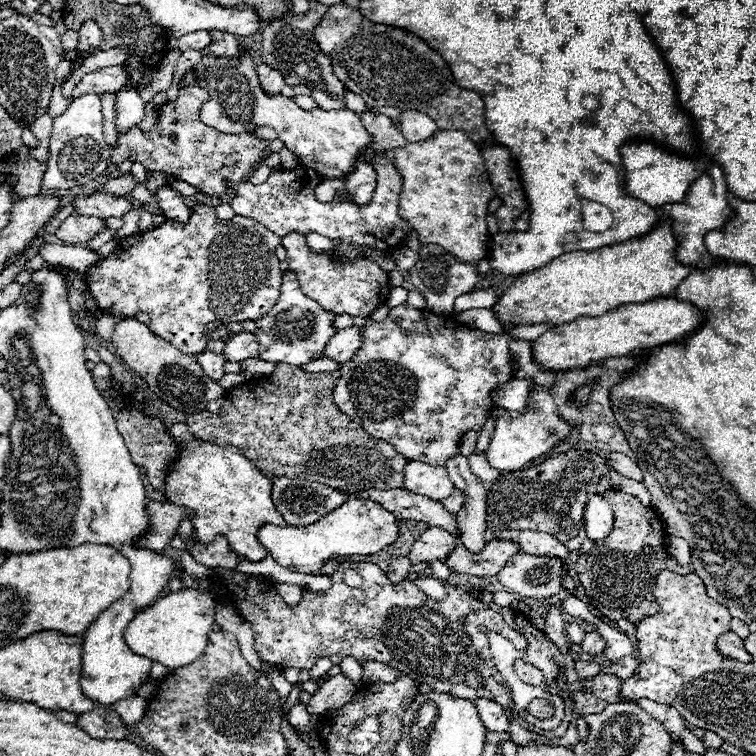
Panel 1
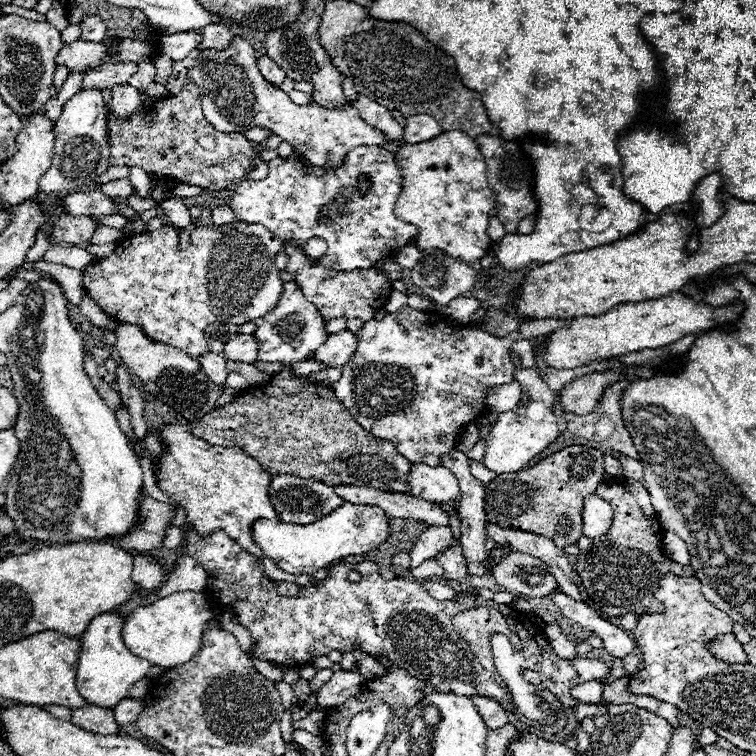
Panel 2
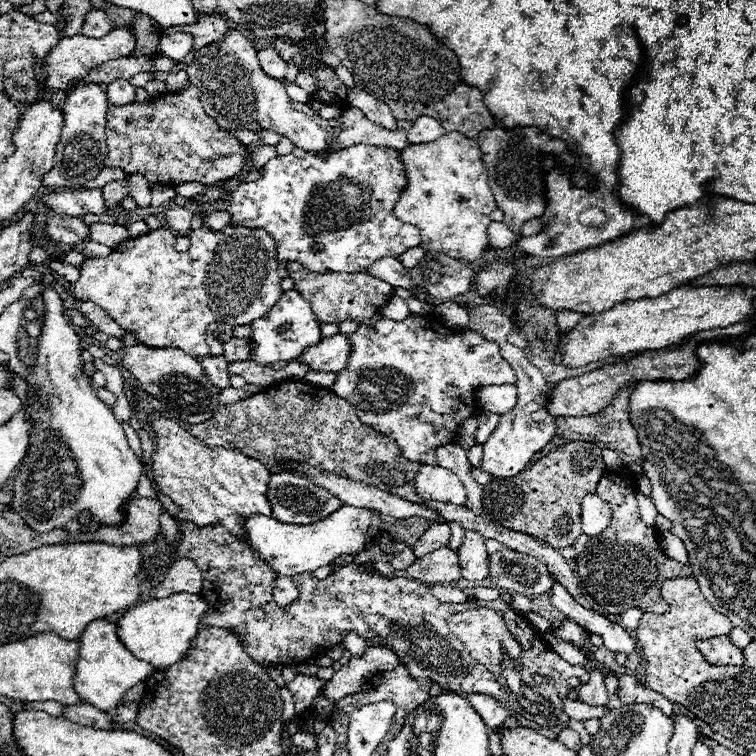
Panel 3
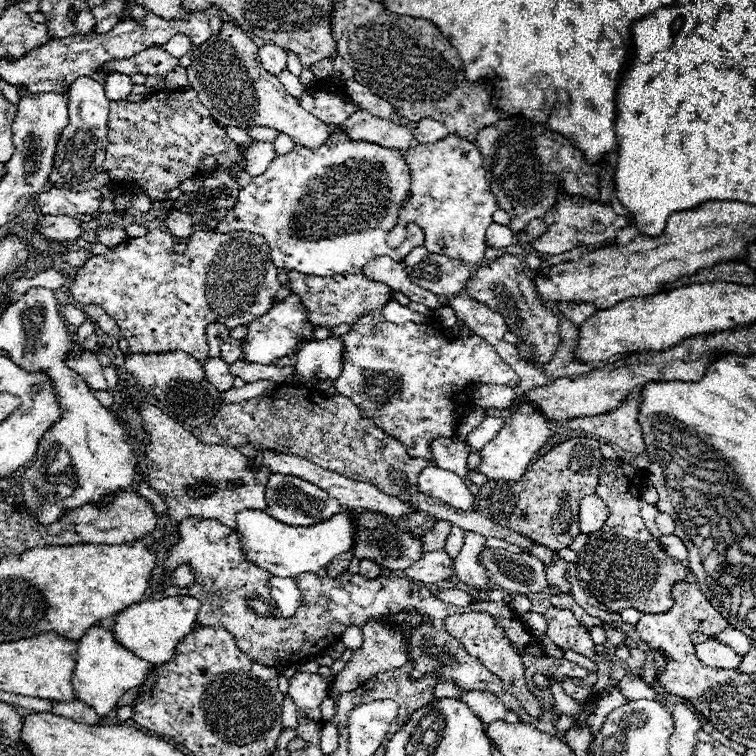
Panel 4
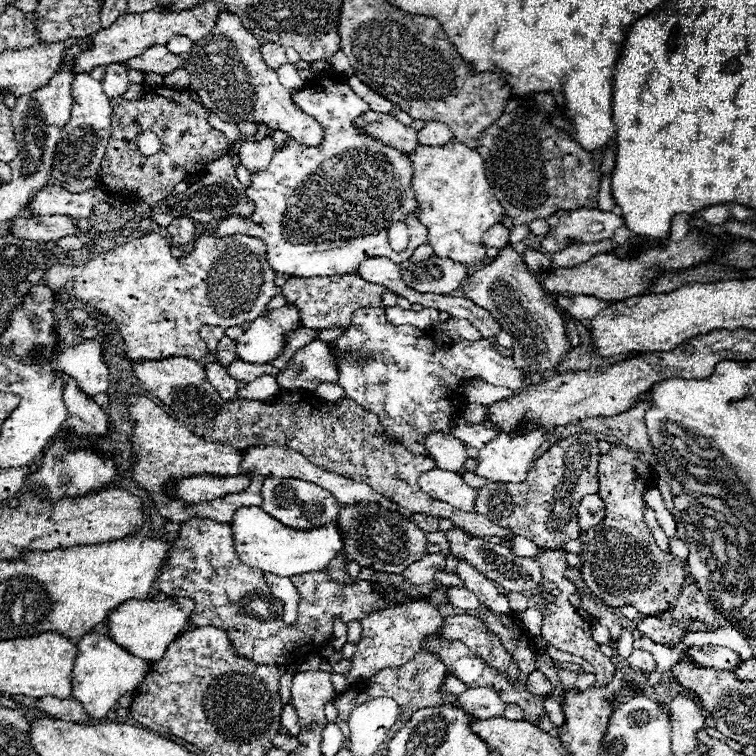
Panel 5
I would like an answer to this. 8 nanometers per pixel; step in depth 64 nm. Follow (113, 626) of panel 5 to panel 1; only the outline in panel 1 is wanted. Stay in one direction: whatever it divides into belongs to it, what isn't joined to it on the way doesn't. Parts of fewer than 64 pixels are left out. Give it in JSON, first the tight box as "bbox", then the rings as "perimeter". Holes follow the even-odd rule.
{"bbox":[126,590,216,668],"perimeter":[[[178,590],[156,600],[154,606],[138,612],[126,628],[126,642],[132,652],[160,662],[168,668],[182,668],[196,662],[208,644],[208,634],[214,628],[216,602],[198,590]]]}

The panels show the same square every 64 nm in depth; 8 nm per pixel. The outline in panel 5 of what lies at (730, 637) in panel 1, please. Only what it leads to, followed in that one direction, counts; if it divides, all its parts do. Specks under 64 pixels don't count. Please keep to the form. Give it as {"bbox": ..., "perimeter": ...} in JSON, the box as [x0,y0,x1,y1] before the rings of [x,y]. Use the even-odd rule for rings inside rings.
{"bbox":[690,644,740,670],"perimeter":[[[704,644],[704,646],[690,646],[690,656],[704,668],[716,670],[734,670],[740,664],[740,656],[724,646]]]}

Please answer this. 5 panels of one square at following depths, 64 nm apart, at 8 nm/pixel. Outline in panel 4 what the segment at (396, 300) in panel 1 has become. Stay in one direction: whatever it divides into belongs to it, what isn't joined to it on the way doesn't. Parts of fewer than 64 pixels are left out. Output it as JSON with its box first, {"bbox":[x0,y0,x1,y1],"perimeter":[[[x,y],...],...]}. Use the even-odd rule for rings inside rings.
{"bbox":[382,298,426,322],"perimeter":[[[394,298],[382,308],[382,316],[390,322],[408,322],[408,320],[416,320],[416,322],[424,322],[426,320],[426,314],[418,314],[418,312],[412,312],[408,306],[402,306],[398,304]]]}

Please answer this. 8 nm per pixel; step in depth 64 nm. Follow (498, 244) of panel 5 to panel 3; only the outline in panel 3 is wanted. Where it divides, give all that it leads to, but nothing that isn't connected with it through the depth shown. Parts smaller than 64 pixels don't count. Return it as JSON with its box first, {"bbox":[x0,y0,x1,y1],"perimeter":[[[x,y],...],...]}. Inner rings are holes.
{"bbox":[488,222,516,248],"perimeter":[[[490,222],[488,240],[494,248],[508,248],[516,240],[516,234],[510,232],[504,222]]]}

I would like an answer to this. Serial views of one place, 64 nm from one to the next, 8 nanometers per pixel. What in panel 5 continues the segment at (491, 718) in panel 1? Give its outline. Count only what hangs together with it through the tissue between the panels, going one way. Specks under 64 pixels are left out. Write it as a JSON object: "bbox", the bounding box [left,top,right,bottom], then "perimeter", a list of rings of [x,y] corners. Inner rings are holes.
{"bbox":[458,688,506,720],"perimeter":[[[468,688],[458,696],[458,702],[466,708],[466,712],[470,712],[480,720],[504,716],[504,710],[506,710],[506,704],[490,688]]]}

